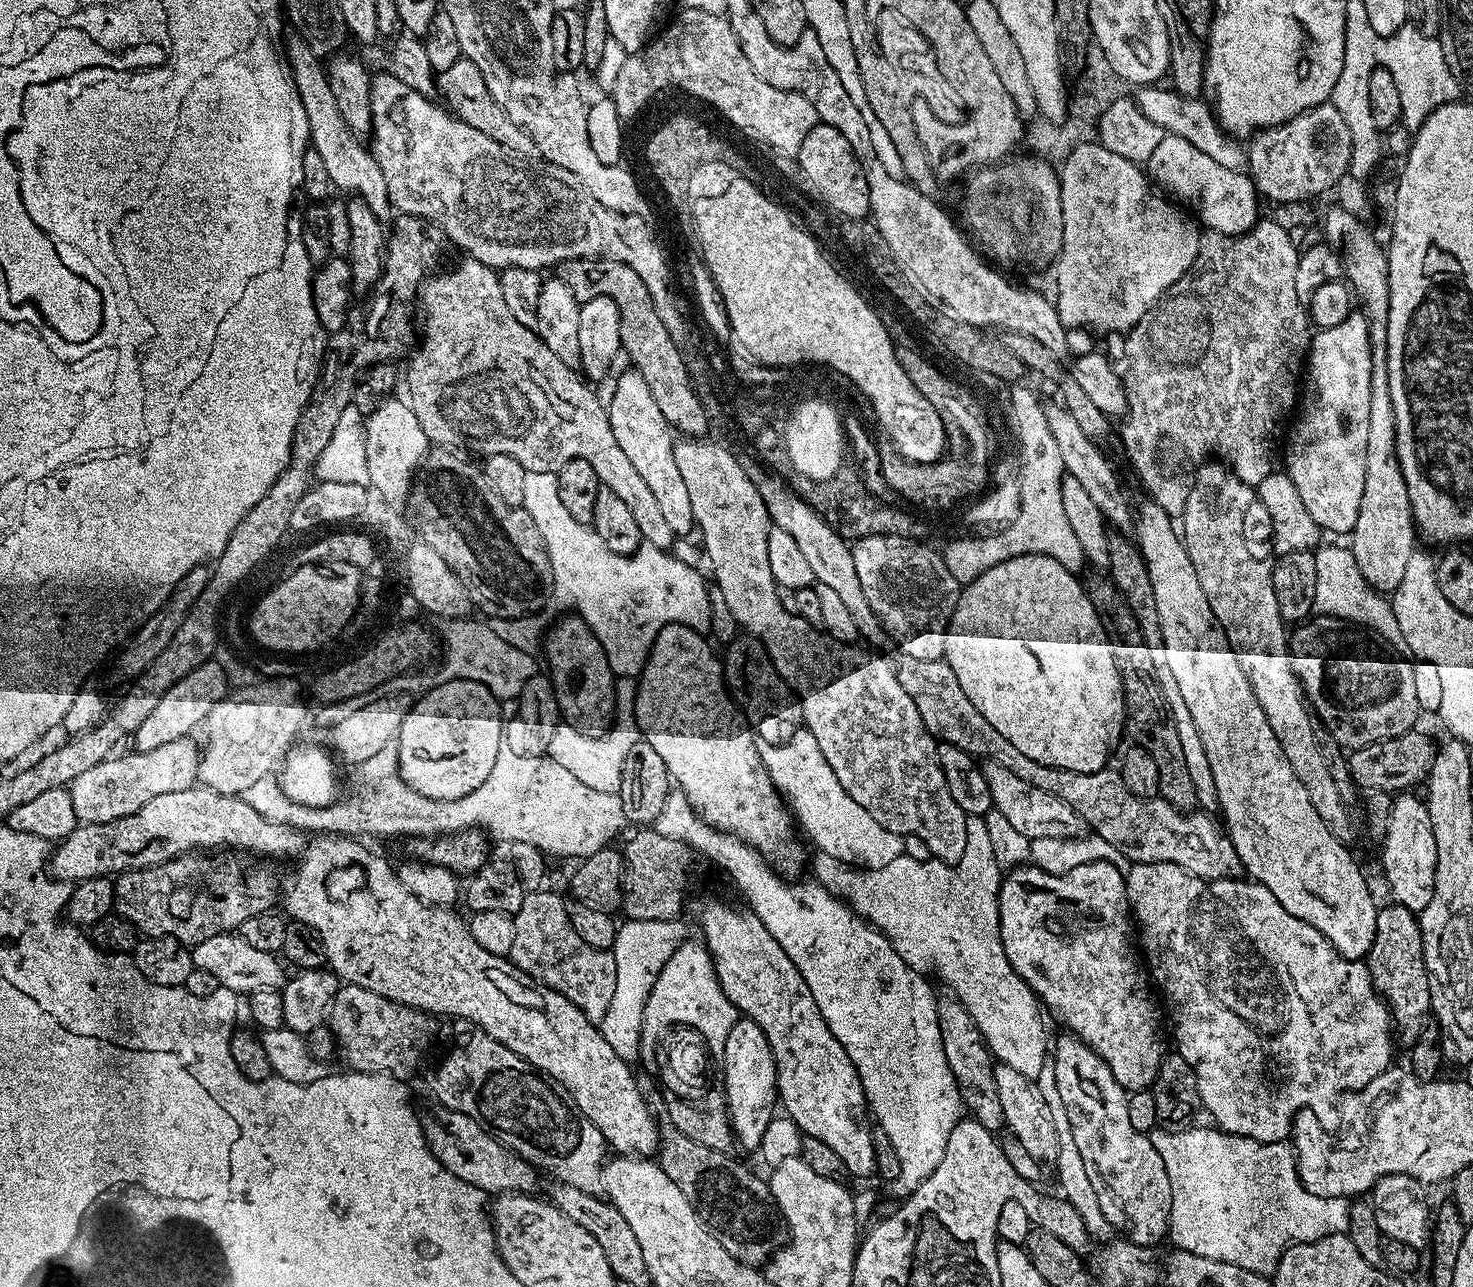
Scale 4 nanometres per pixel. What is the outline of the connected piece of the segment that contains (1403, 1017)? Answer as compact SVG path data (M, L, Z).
M1392 902L1384 907L1376 913L1376 933L1374 942L1368 951L1366 963L1377 993L1390 1005L1390 1012L1394 1017L1394 1032L1399 1043L1401 1040L1405 1046L1411 1046L1432 1016L1432 991L1428 981L1428 967L1424 961L1424 943L1420 937L1420 922L1410 909L1402 904Z

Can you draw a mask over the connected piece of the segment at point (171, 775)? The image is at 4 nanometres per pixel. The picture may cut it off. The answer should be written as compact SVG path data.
M185 738L166 742L166 746L158 746L145 752L129 751L129 756L113 755L111 758L98 762L98 766L90 766L90 770L78 774L68 785L69 800L72 810L80 824L105 824L114 822L123 816L129 816L138 811L150 798L158 798L158 794L174 794L174 790L186 790L197 783L200 771L201 749L195 739Z

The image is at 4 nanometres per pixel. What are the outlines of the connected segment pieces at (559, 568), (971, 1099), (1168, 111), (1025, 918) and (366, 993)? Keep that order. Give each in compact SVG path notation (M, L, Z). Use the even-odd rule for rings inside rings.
M538 472L531 477L531 486L526 490L523 507L534 518L534 526L538 526L538 534L542 534L542 542L546 542L546 550L552 567L552 588L560 591L560 596L568 604L573 604L580 611L579 619L588 625L596 635L608 657L608 665L620 678L636 678L644 671L648 662L648 653L656 636L667 624L688 624L700 630L712 616L712 604L708 601L708 588L696 568L691 568L684 560L671 556L671 551L653 544L643 543L638 551L630 556L620 556L587 524L580 524L562 506L562 498L558 498L558 478L555 472Z
M955 998L937 999L936 1009L940 1022L940 1033L946 1050L946 1060L956 1079L960 1090L960 1099L971 1115L994 1134L999 1133L999 1128L1005 1127L1002 1102L998 1100L998 1086L994 1082L994 1055L988 1049L988 1044L982 1038L974 1018L966 1010L966 1006Z
M1144 86L1137 91L1140 93L1135 93L1134 99L1136 105L1142 110L1142 114L1146 114L1150 122L1158 122L1158 126L1162 126L1165 133L1186 138L1186 142L1198 146L1202 154L1210 154L1214 162L1224 164L1228 168L1236 168L1240 160L1240 148L1236 145L1239 143L1230 138L1229 133L1221 128L1215 111L1203 99L1191 100L1167 87L1166 89L1160 87L1164 86Z
M1090 862L1086 866L1074 866L1074 870L1061 876L1050 874L1035 866L1017 866L1011 869L1000 881L1000 937L1006 950L1006 956L1014 966L1014 970L1031 986L1041 1005L1045 1009L1053 1008L1072 1027L1069 1029L1080 1039L1085 1040L1104 1059L1110 1066L1116 1081L1125 1090L1147 1089L1158 1074L1160 1061L1164 1059L1166 1049L1160 1045L1160 1008L1156 1005L1157 993L1154 991L1153 981L1142 963L1142 956L1138 951L1137 941L1134 939L1134 920L1130 915L1125 873L1106 862Z
M344 984L337 987L336 995L332 997L332 1006L328 1009L326 1025L336 1040L339 1051L343 1054L344 1060L349 1069L354 1072L387 1072L396 1079L407 1081L408 1076L416 1072L424 1051L432 1044L436 1036L437 1017L411 1008L405 1004L394 1002L382 994L374 994L374 990L366 990L357 984Z

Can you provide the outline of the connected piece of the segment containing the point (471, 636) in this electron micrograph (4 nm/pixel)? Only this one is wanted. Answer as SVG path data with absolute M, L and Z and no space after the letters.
M450 618L441 624L442 632L448 640L448 650L444 664L426 679L418 675L418 672L404 673L388 679L387 682L379 684L374 690L367 691L366 694L358 695L356 698L344 699L336 705L329 705L319 709L314 720L322 720L322 728L331 727L333 723L342 722L348 715L354 714L357 710L362 710L363 706L368 706L371 702L380 701L384 697L390 696L416 696L419 695L429 685L436 685L450 680L470 680L478 681L486 686L492 694L499 700L512 700L519 697L521 690L532 676L537 675L538 668L534 664L533 658L519 645L506 642L494 633L492 626L485 621L478 622L473 618Z

